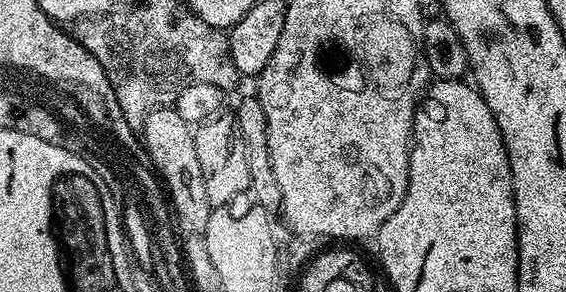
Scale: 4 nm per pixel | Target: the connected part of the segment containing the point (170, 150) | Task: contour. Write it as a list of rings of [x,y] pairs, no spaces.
[[[175,106],[153,109],[144,120],[141,141],[148,161],[161,177],[174,215],[184,224],[188,233],[203,233],[211,217],[213,206],[205,194],[205,178],[201,178],[201,162],[197,162],[197,146],[192,125]]]

